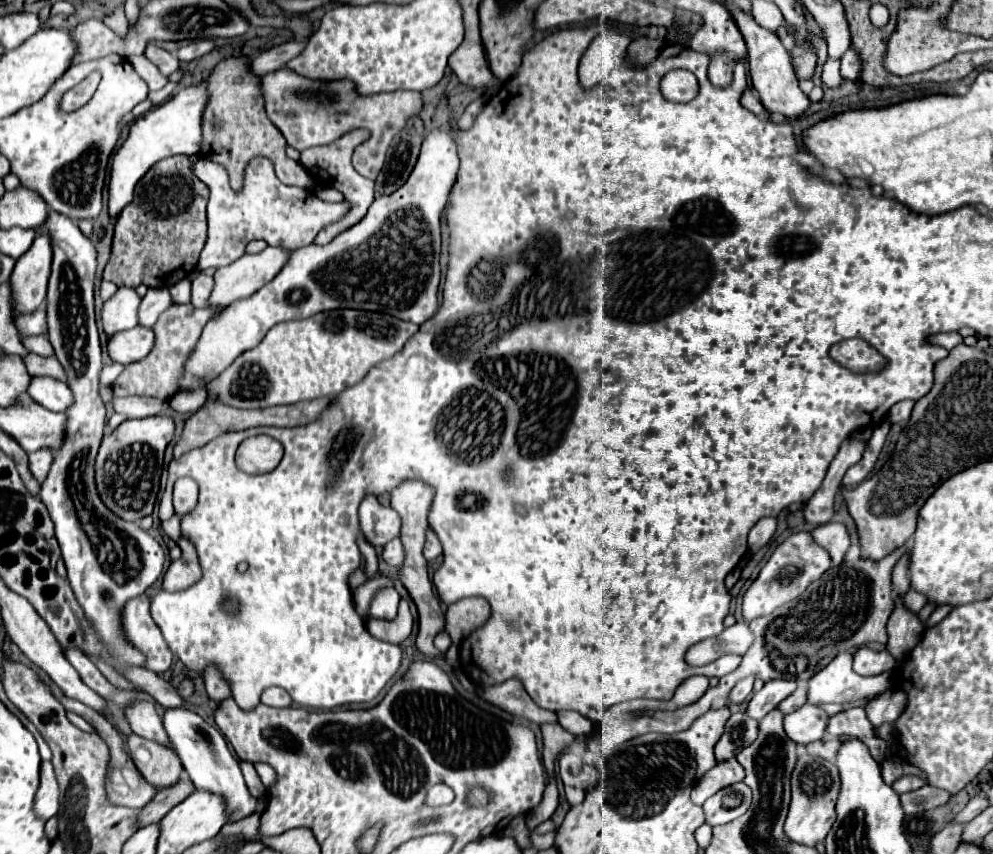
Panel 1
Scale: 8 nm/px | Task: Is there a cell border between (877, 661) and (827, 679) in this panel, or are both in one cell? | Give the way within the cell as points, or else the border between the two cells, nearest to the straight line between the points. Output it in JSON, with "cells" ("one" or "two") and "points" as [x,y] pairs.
{"cells":"two","points":[[854,650],[853,669],[856,674],[872,677],[890,672]]}

